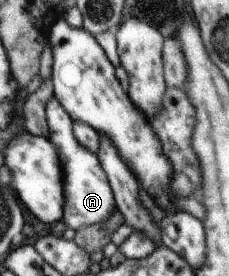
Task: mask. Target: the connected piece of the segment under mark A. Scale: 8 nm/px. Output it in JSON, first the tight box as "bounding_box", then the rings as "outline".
{"bounding_box":[45,97,118,231],"outline":[[[52,97],[46,104],[45,115],[51,129],[51,135],[48,138],[59,148],[65,168],[67,205],[65,206],[64,223],[74,231],[80,231],[85,227],[99,226],[100,223],[107,222],[115,214],[118,205],[115,191],[111,187],[111,181],[99,157],[95,152],[88,151],[88,148],[76,139],[74,121],[56,97]]]}

